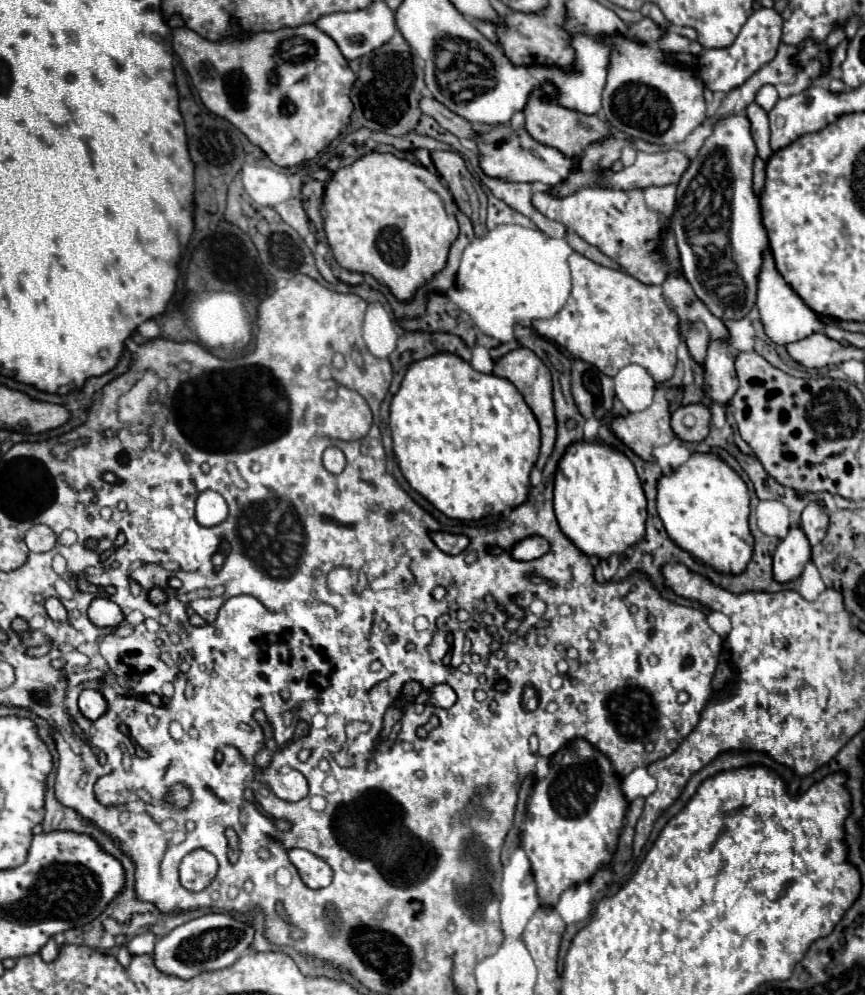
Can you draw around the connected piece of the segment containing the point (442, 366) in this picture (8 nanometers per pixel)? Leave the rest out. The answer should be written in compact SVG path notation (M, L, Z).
M434 354L412 362L390 404L394 456L408 480L434 508L456 520L478 520L522 504L530 490L530 470L540 448L540 430L516 386L500 376L482 374L456 354Z

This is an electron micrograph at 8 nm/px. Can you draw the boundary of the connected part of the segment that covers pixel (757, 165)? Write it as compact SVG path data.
M760 158L754 160L754 192L756 192L756 196L762 192L762 186L765 183L765 168L766 163L762 162Z

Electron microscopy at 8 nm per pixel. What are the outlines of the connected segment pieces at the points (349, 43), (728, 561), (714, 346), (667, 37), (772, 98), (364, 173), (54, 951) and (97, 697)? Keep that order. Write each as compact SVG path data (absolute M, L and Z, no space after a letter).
M372 2L368 8L362 10L354 10L354 12L334 12L334 14L324 14L322 18L318 18L314 22L316 28L320 28L322 32L326 32L340 48L340 52L344 54L346 60L354 60L360 58L376 48L380 48L382 44L386 44L394 32L396 32L396 24L394 24L394 12L386 6L386 2Z
M692 452L688 462L656 482L658 514L668 536L696 560L726 574L740 574L750 562L754 538L748 530L750 496L744 480L714 452Z
M712 340L704 362L704 390L716 404L726 404L738 390L734 356L728 352L728 346L726 340Z
M666 32L662 34L662 38L658 40L658 48L664 52L672 52L672 54L680 54L680 52L690 52L694 56L698 56L702 52L702 46L698 42L692 42L676 32Z
M764 86L764 88L760 88L760 92L758 92L758 96L756 96L756 102L758 102L766 112L770 112L770 110L774 108L774 104L778 102L778 92L776 92L776 88L774 88L774 86Z
M370 152L332 174L324 188L320 214L326 240L342 268L372 274L378 282L388 286L398 300L410 300L416 290L446 264L450 244L458 236L458 222L452 214L452 206L454 198L438 174L388 152Z
M50 938L50 942L40 950L40 956L42 956L44 962L54 962L54 958L58 956L58 952L60 952L60 946L56 944L54 938Z
M84 690L80 694L80 700L78 700L78 706L82 710L82 714L88 718L88 720L96 720L98 716L102 716L106 712L106 700L100 692L96 690Z

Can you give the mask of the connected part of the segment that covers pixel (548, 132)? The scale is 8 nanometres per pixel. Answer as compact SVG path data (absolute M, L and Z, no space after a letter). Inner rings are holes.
M546 82L540 88L536 88L530 94L530 98L528 98L522 112L526 116L526 124L524 124L526 132L534 140L538 140L540 144L554 146L560 152L564 152L566 156L578 156L590 142L602 140L602 138L606 138L610 134L606 130L606 126L598 120L598 116L588 116L588 114L570 110L570 108L564 108L564 106L552 102L552 82Z

